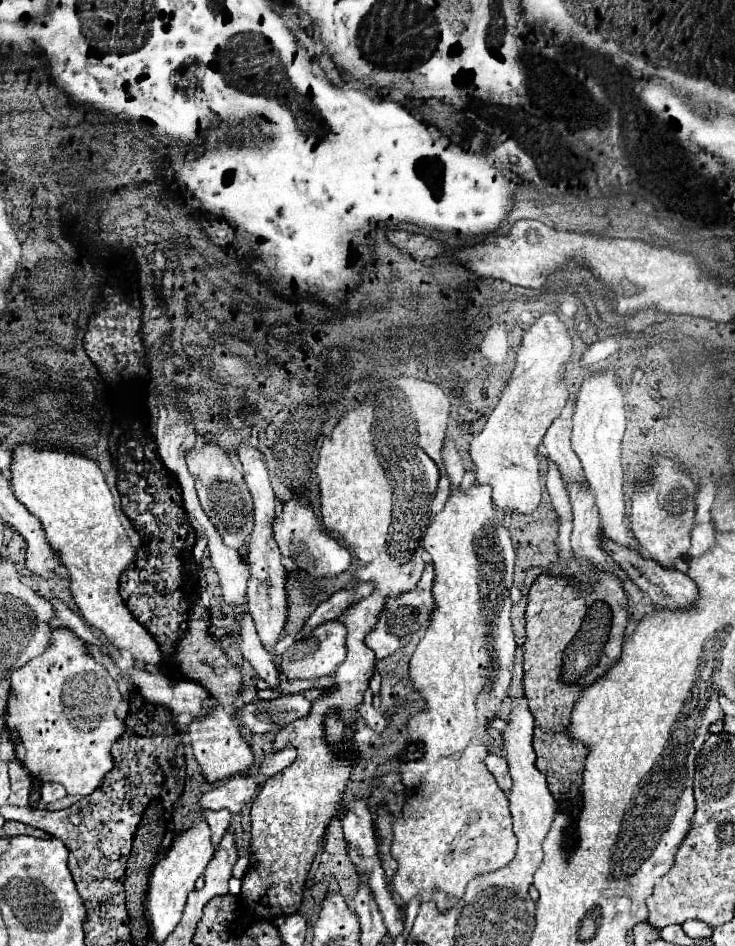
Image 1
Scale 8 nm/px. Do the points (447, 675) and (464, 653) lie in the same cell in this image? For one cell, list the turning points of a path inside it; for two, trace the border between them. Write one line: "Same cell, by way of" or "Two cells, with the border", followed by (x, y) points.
Same cell, by way of (453, 677)

